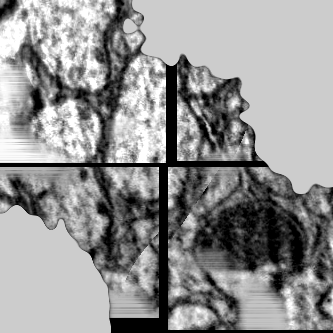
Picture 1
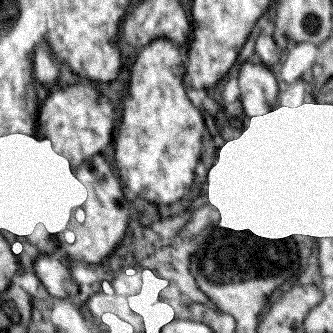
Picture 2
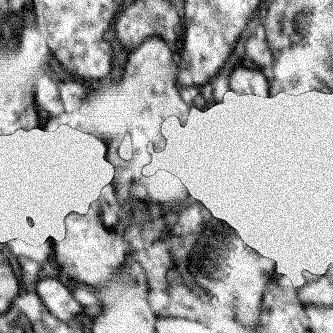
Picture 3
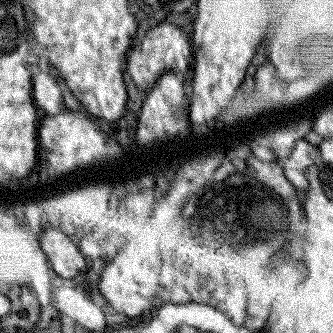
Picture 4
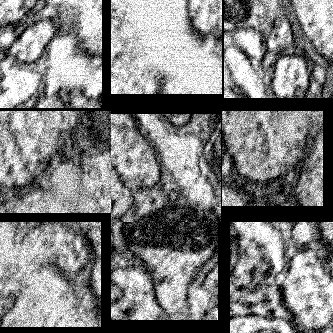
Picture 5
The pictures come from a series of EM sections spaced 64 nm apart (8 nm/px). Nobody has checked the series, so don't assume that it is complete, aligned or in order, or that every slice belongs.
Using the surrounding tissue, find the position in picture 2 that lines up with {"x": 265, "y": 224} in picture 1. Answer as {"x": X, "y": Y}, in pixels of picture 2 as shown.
{"x": 255, "y": 243}

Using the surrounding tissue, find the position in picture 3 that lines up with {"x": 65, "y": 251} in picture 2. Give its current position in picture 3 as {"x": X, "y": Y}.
{"x": 65, "y": 274}

